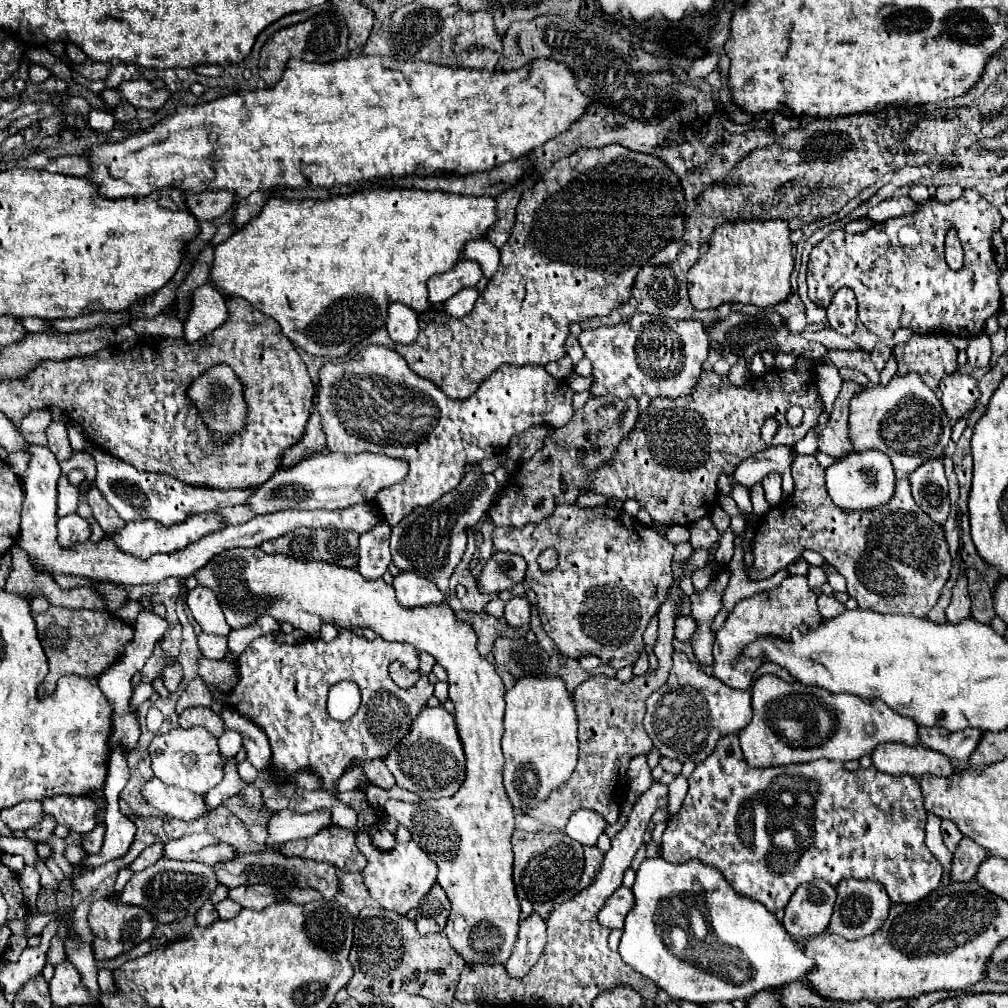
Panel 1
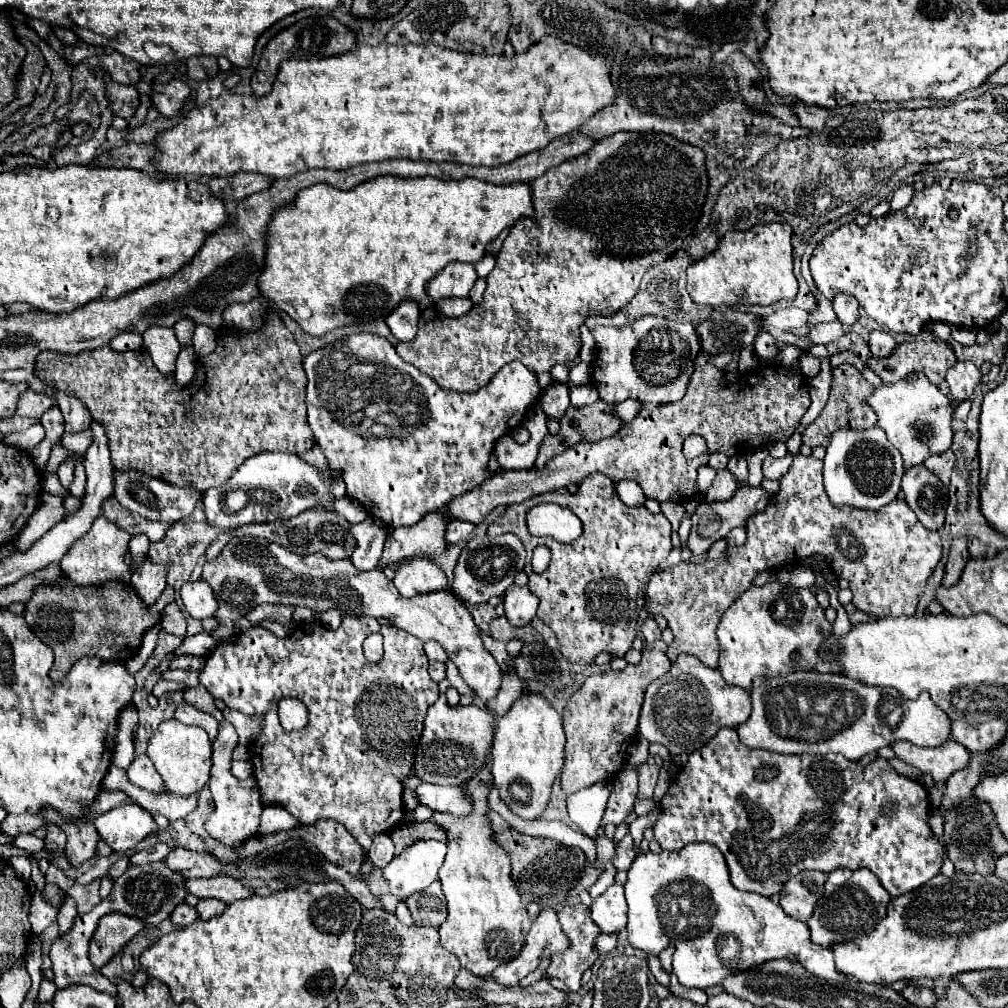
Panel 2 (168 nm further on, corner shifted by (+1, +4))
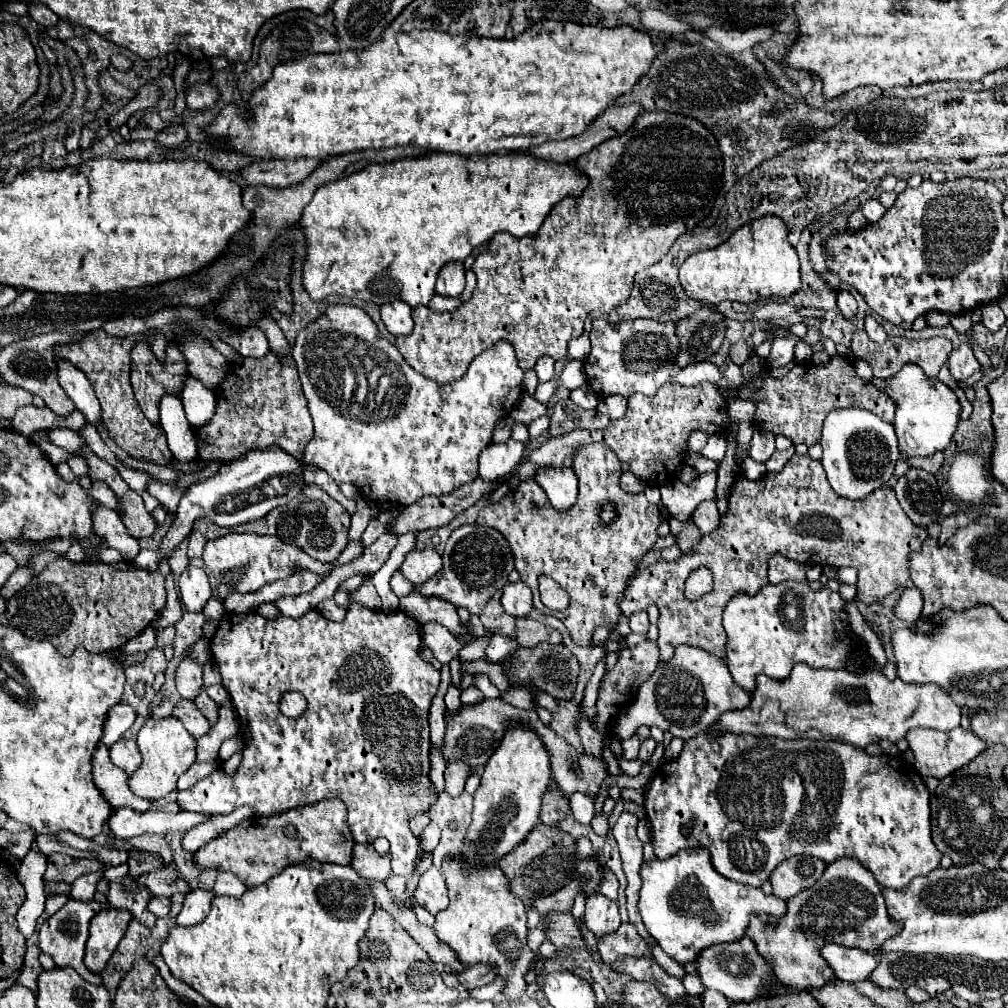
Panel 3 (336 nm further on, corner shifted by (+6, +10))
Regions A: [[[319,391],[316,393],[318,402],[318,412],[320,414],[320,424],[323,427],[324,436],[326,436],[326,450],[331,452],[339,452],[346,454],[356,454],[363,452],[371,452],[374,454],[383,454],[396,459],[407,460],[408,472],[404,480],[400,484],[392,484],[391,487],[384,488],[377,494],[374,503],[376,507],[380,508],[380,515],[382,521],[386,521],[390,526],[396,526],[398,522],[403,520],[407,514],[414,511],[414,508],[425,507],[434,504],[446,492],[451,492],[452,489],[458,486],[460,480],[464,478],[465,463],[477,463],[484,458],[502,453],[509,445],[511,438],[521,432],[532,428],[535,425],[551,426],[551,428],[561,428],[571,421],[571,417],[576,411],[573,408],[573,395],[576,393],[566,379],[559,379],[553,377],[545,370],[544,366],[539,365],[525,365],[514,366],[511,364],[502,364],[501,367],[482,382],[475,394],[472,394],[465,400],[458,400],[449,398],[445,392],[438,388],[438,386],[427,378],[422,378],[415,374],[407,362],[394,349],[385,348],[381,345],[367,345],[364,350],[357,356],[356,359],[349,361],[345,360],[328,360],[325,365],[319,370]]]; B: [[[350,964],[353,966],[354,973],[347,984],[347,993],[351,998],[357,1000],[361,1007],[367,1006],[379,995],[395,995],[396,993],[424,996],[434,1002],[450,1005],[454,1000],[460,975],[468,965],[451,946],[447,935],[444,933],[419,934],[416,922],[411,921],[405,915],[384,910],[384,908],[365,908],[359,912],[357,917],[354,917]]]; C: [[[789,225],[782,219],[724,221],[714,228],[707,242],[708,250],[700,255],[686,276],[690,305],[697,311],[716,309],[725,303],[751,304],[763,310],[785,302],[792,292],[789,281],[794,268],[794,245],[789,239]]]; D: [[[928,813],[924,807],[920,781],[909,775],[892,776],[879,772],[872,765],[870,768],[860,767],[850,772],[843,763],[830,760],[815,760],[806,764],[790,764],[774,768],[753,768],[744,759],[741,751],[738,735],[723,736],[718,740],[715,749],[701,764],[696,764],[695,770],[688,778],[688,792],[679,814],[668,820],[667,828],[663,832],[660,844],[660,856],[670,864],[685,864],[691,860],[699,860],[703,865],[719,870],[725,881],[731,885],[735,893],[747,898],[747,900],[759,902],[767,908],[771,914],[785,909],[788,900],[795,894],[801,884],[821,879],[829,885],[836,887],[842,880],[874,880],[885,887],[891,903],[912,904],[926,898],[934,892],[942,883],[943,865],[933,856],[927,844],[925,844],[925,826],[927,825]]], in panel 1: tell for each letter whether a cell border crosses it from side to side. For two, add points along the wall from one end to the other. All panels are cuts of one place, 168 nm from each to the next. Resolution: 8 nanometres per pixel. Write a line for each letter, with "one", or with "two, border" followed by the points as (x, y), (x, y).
A: one
B: one
C: one
D: one

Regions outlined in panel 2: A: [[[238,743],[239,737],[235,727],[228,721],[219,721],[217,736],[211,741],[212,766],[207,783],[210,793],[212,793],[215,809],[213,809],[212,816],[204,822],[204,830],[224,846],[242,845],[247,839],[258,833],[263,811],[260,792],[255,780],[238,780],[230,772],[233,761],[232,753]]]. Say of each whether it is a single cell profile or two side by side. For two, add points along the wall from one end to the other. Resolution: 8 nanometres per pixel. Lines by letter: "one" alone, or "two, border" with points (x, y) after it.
A: one

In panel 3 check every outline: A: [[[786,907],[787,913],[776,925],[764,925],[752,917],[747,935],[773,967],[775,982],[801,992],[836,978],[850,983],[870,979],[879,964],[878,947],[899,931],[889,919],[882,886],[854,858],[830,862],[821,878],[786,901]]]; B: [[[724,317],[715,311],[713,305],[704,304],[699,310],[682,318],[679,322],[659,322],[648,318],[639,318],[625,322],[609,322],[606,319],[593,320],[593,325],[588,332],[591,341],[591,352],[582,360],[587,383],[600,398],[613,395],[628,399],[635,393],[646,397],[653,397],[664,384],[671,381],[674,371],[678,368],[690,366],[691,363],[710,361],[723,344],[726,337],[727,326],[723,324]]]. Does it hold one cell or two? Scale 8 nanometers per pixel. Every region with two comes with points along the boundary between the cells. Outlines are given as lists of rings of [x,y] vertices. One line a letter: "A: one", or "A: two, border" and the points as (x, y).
A: two, border (876, 954), (839, 943), (825, 943), (818, 950), (818, 954), (836, 977)
B: two, border (676, 323), (676, 337), (680, 346), (675, 360), (678, 367)

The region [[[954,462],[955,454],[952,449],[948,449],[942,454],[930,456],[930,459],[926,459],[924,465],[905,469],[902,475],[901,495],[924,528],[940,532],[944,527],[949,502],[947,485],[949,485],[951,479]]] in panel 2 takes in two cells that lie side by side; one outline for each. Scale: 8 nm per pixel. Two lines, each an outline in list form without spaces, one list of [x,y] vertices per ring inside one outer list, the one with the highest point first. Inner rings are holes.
[[[952,449],[942,452],[942,454],[934,454],[930,459],[926,459],[925,468],[930,469],[930,472],[935,472],[945,485],[949,485],[951,473],[955,462],[955,454]]]
[[[924,465],[905,469],[901,495],[924,528],[941,531],[948,507],[948,487]]]

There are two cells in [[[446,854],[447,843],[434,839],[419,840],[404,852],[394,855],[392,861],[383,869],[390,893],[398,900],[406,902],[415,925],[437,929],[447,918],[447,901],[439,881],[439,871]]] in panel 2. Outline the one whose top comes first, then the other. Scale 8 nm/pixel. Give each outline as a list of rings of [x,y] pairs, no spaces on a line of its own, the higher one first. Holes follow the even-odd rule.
[[[426,839],[394,855],[383,869],[390,893],[398,900],[405,901],[408,896],[429,888],[430,884],[439,880],[446,854],[447,843]]]
[[[435,880],[422,892],[408,896],[405,902],[415,925],[431,926],[437,929],[447,918],[447,901],[439,880]]]

